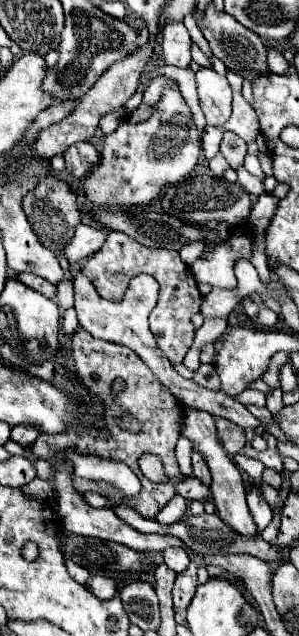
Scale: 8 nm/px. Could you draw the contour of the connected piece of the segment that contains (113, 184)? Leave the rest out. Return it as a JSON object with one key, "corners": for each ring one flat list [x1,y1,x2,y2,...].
{"corners":[[168,89,156,103,152,117,138,125,122,123,112,135,106,135,100,149,100,163,84,177,84,195,96,207,132,207,148,205,162,187,178,183,198,165,200,139,192,121,190,107,180,91]]}

